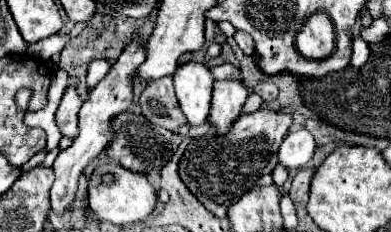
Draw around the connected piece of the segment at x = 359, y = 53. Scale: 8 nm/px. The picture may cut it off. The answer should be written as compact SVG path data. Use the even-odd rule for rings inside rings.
M355 39L355 41L353 41L353 57L351 57L351 65L361 67L367 59L369 59L369 45L367 45L363 39Z

